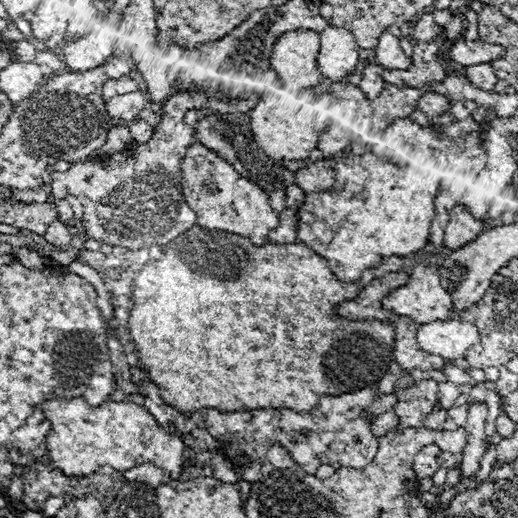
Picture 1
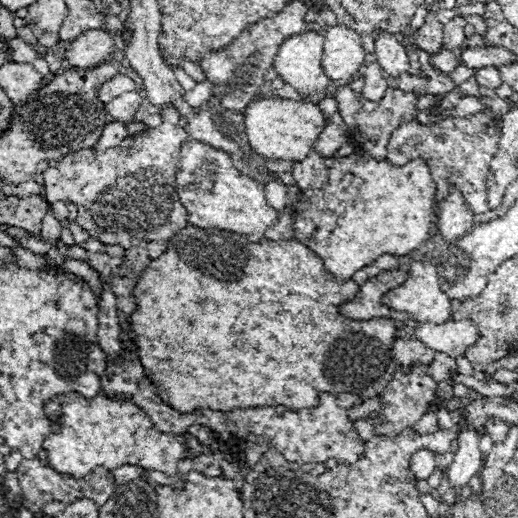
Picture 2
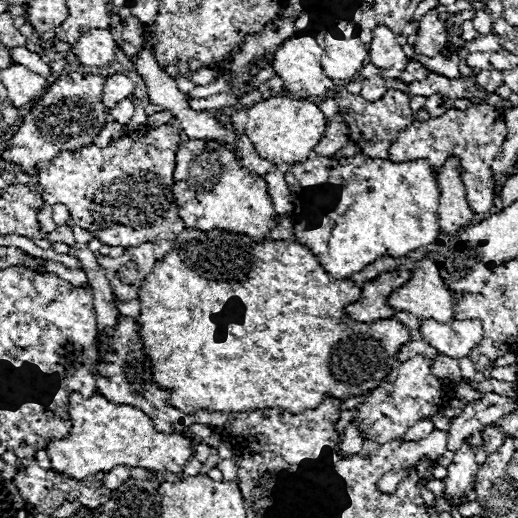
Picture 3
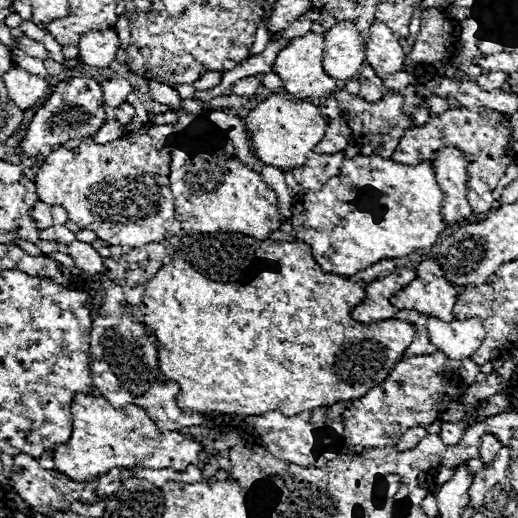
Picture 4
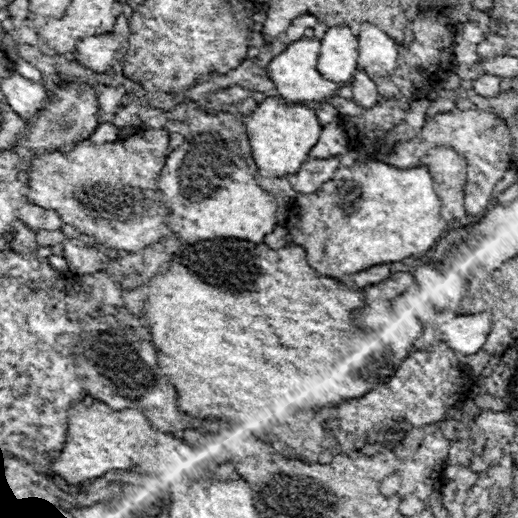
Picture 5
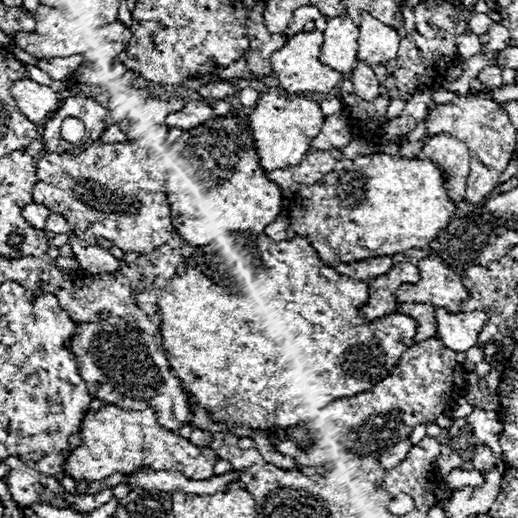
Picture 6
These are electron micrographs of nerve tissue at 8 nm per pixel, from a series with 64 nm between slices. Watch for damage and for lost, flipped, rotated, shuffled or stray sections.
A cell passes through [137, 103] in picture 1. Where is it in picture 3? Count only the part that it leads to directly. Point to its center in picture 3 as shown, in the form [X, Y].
[123, 112]

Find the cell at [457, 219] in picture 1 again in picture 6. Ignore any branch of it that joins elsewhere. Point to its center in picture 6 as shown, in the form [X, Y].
[452, 157]

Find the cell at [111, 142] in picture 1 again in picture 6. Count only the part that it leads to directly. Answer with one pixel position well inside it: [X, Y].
[114, 134]

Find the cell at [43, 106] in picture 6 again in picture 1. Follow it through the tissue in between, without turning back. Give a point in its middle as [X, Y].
[18, 81]

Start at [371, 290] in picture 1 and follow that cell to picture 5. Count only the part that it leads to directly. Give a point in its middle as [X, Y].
[378, 312]

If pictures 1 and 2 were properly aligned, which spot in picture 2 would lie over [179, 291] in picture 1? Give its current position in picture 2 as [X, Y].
[175, 289]

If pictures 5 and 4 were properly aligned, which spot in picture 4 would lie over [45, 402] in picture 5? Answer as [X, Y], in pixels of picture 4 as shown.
[50, 398]

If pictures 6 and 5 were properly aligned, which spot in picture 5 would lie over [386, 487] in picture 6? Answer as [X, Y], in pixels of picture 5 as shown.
[395, 488]

